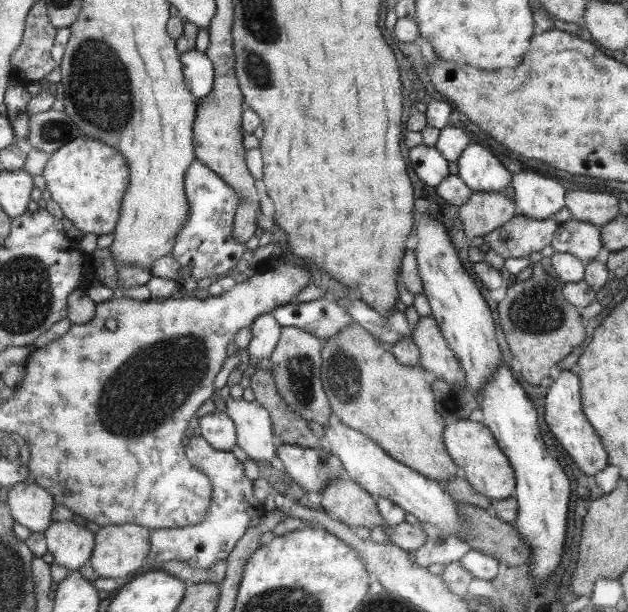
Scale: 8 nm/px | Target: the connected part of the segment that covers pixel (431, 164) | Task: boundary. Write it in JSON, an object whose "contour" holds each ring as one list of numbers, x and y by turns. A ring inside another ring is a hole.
{"contour":[[421,143,409,148,409,160,418,179,436,187,447,175,447,161,434,149]]}

